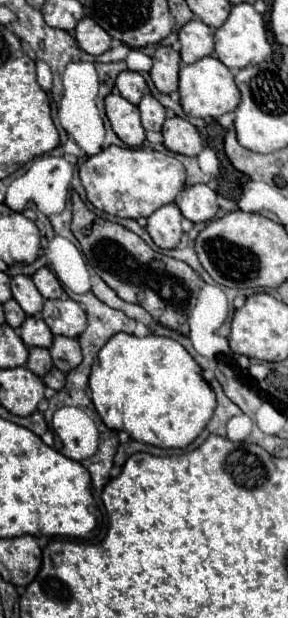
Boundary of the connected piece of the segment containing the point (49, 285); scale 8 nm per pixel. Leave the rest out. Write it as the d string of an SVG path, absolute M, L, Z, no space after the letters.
M40 268L34 276L32 276L38 292L44 296L44 298L62 298L64 296L64 288L62 284L58 282L58 278L52 274L50 268Z

